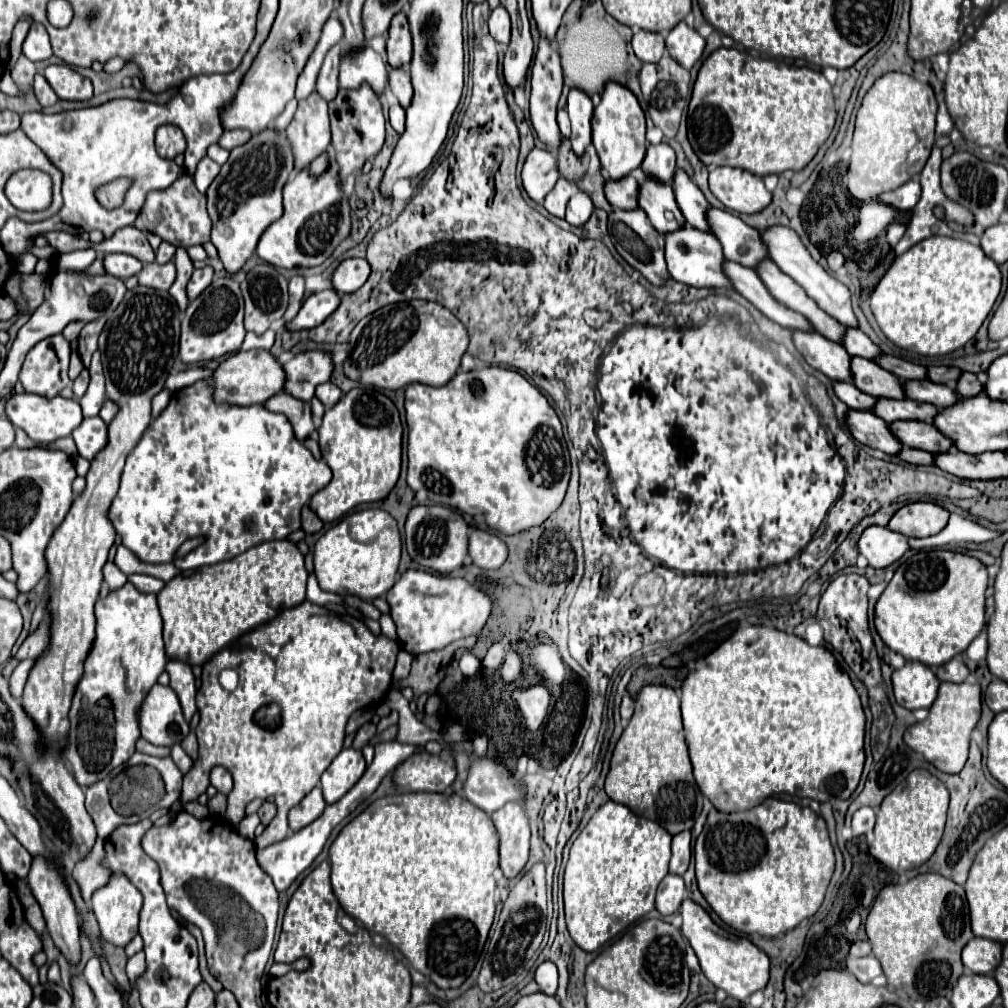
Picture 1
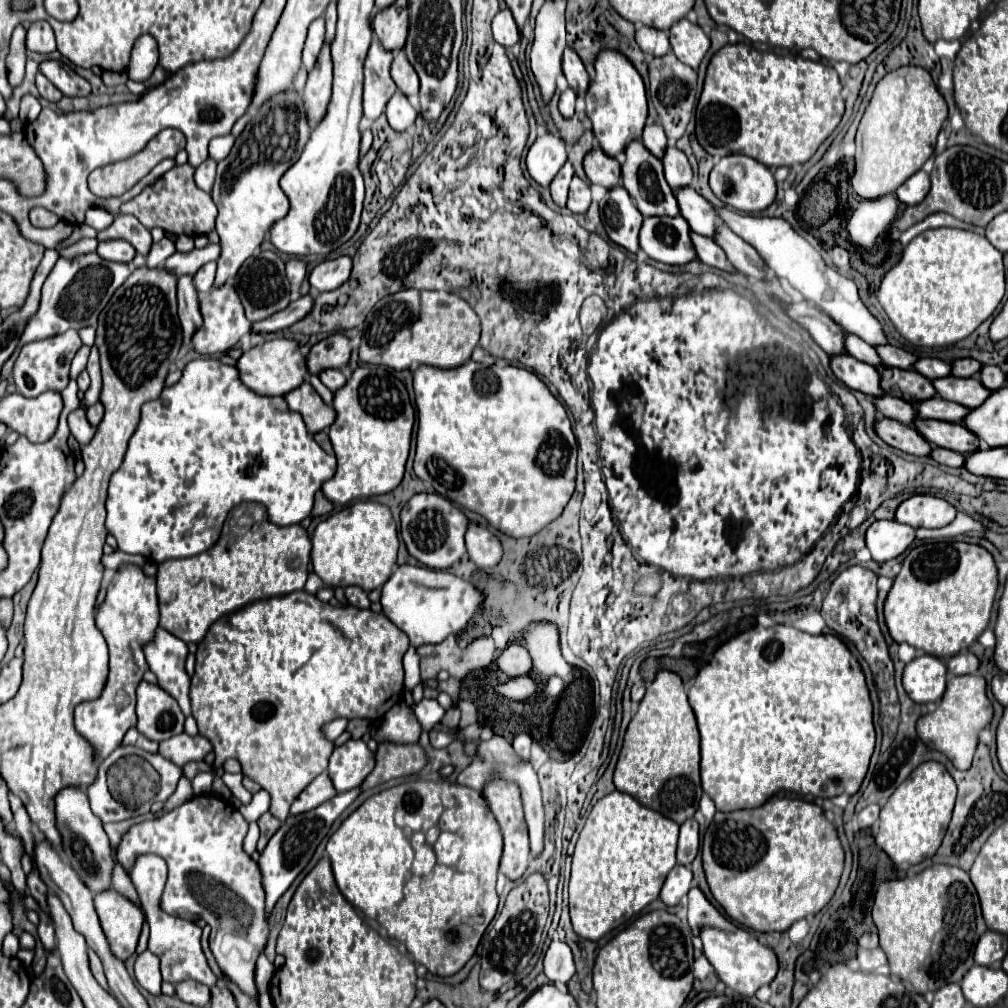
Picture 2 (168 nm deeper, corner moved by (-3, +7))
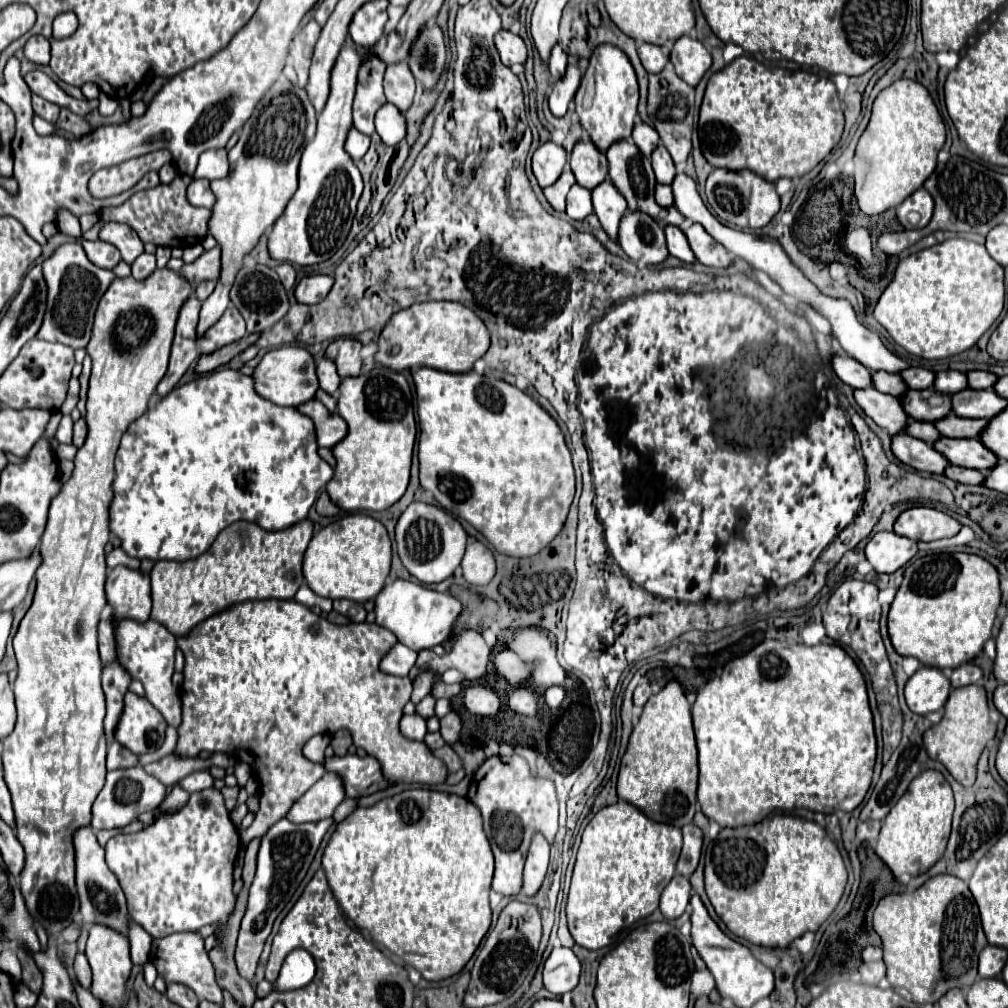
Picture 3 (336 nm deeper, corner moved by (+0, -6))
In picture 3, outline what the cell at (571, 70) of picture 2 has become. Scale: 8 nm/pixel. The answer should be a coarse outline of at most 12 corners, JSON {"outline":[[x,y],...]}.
{"outline":[[560,45],[552,49],[548,69],[562,79],[568,67],[568,55]]}

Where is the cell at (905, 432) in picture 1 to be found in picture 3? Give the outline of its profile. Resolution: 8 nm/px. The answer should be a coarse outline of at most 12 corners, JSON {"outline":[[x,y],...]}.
{"outline":[[940,437],[950,465],[988,471],[998,463],[978,439]]}

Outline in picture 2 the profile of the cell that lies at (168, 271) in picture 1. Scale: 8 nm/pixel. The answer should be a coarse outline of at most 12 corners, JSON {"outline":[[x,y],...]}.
{"outline":[[219,244],[175,252],[165,268],[175,276],[193,276],[203,264],[217,260]]}

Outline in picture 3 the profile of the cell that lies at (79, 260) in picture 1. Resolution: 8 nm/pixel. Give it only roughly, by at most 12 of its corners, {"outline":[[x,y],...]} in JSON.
{"outline":[[58,211],[58,229],[82,241],[78,217]]}

